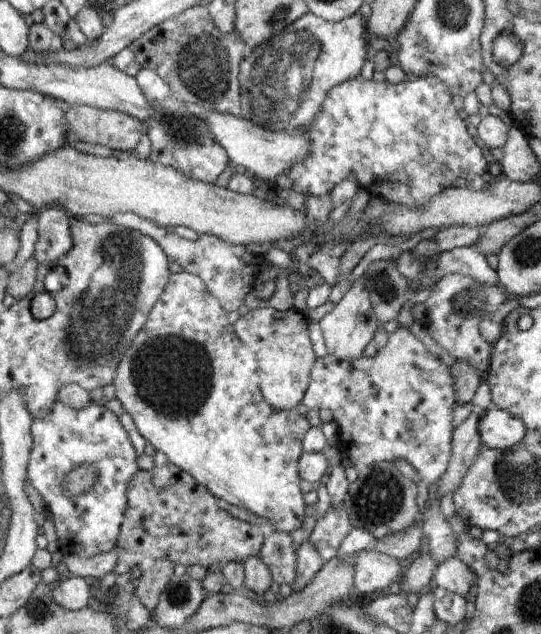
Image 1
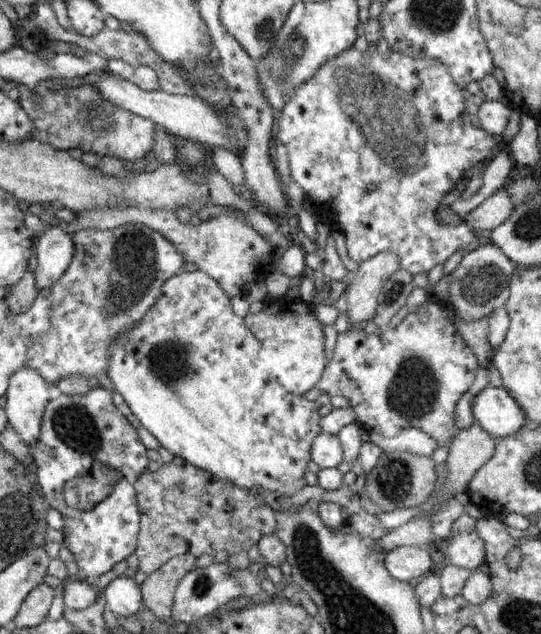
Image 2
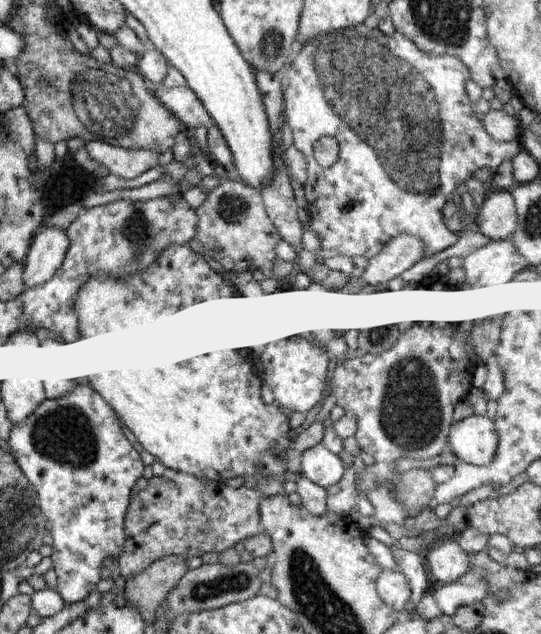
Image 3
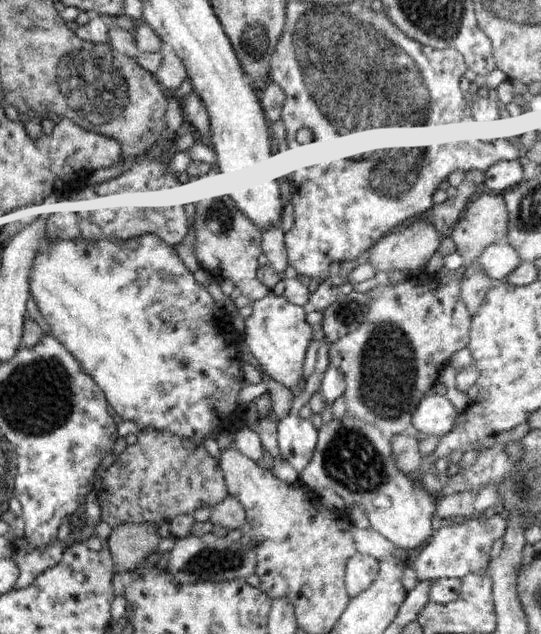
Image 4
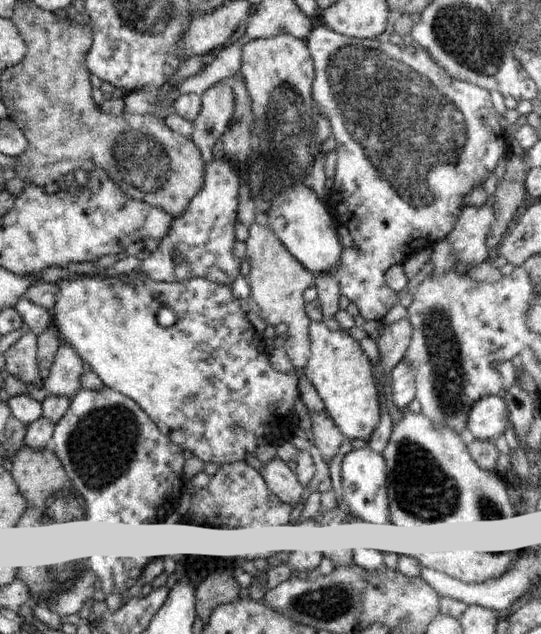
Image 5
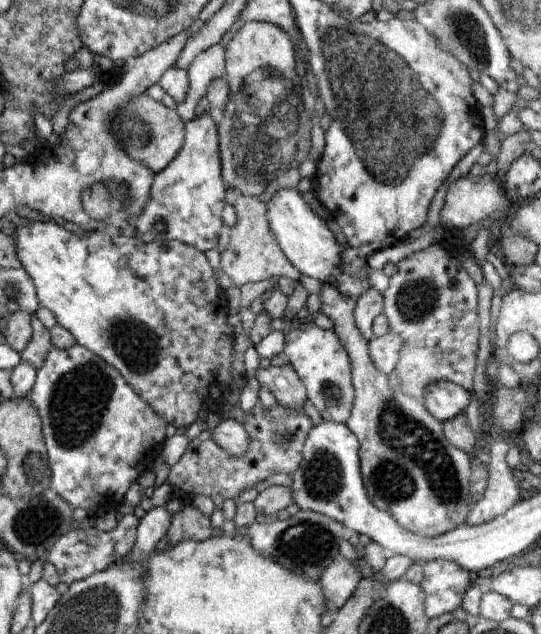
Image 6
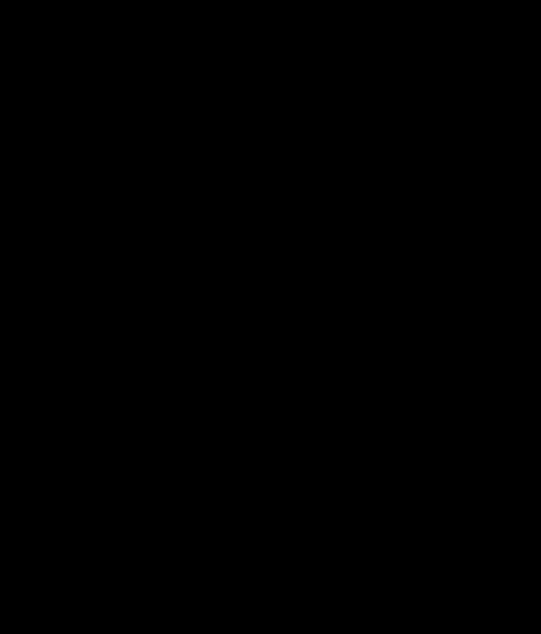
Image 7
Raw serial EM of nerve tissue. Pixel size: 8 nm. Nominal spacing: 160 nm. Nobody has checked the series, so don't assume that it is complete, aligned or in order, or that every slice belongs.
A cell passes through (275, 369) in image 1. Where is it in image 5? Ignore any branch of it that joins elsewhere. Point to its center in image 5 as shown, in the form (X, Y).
(346, 380)

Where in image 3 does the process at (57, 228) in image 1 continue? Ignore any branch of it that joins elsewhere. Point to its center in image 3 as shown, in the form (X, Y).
(49, 252)

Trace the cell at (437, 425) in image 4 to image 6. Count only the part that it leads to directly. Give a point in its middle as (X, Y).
(445, 401)

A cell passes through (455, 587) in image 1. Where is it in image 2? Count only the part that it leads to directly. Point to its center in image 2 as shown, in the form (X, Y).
(467, 551)

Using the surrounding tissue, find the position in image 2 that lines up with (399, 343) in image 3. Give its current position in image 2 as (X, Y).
(403, 315)

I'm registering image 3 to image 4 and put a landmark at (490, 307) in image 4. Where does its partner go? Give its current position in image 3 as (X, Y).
(515, 325)

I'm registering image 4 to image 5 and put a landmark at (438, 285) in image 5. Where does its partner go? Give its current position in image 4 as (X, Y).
(391, 273)

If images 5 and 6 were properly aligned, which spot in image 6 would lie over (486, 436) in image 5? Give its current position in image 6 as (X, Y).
(453, 427)

